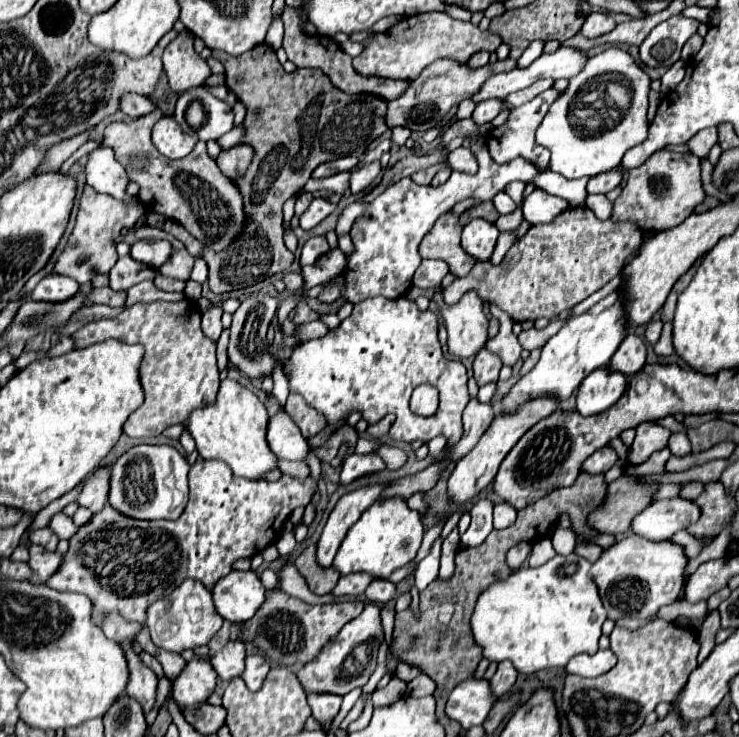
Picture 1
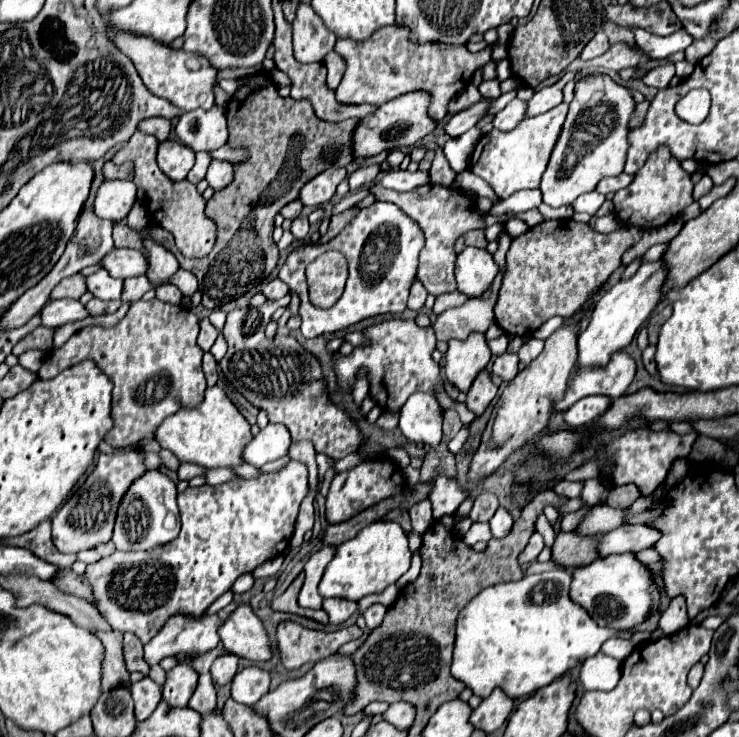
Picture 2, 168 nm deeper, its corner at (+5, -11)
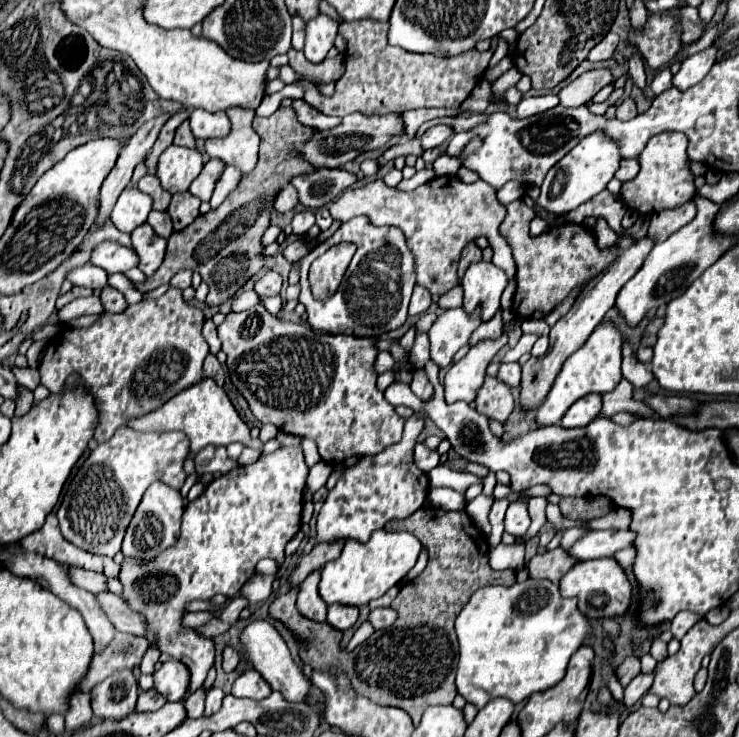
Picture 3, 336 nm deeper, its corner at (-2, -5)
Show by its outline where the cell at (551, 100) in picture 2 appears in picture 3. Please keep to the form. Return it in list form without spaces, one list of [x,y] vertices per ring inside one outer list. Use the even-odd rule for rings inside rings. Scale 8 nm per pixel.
[[[595,68],[595,70],[583,72],[571,84],[563,86],[557,96],[559,96],[559,100],[561,100],[563,106],[581,106],[585,100],[593,98],[611,80],[613,80],[613,76],[611,76],[609,70]]]

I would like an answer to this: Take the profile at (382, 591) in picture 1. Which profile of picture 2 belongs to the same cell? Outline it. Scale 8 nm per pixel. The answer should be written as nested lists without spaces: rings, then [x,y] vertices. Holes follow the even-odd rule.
[[[374,604],[372,608],[368,608],[366,614],[364,614],[364,618],[366,618],[366,628],[368,628],[368,630],[378,628],[378,626],[382,624],[382,620],[384,620],[384,614],[386,614],[386,608],[384,608],[384,606]]]

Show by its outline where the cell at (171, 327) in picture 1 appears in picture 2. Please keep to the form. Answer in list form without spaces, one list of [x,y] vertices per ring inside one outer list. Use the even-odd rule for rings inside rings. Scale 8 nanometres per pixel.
[[[138,300],[134,302],[126,316],[116,326],[88,326],[76,332],[64,346],[54,348],[46,354],[42,368],[38,370],[38,378],[50,380],[60,374],[60,370],[66,370],[74,364],[80,364],[84,360],[94,360],[96,366],[112,380],[112,430],[104,436],[104,442],[108,442],[112,448],[124,448],[124,446],[136,446],[144,438],[152,438],[152,428],[156,424],[162,424],[164,418],[180,410],[184,404],[196,404],[200,402],[200,396],[206,388],[206,378],[202,372],[202,356],[198,344],[198,316],[192,314],[190,308],[184,306],[172,306],[162,300]]]

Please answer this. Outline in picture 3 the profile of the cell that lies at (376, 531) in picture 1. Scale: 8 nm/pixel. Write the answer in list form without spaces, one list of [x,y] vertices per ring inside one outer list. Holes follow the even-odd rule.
[[[373,532],[369,542],[347,540],[341,556],[323,566],[319,594],[327,604],[347,604],[347,606],[363,606],[375,598],[381,598],[391,586],[401,582],[405,574],[415,566],[419,556],[421,542],[415,540],[409,532]]]

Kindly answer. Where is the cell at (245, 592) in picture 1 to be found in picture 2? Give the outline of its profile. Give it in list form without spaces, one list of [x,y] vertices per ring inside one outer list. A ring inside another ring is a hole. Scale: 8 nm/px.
[[[238,606],[238,610],[230,614],[220,628],[220,638],[224,650],[238,658],[246,658],[250,662],[268,662],[272,658],[270,638],[250,606]]]

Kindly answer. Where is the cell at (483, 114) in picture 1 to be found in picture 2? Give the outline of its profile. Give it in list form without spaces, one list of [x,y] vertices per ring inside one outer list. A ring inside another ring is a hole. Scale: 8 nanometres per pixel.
[[[512,100],[504,110],[500,110],[500,112],[494,116],[494,122],[492,122],[494,128],[504,130],[504,132],[514,130],[514,128],[524,120],[526,108],[528,108],[526,102],[522,102],[522,100]]]

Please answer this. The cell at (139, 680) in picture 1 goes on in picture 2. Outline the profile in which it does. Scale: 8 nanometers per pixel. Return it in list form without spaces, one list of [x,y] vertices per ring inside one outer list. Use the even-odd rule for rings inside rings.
[[[96,630],[94,632],[104,644],[104,662],[102,662],[102,688],[116,688],[120,684],[130,686],[130,674],[124,668],[122,658],[122,634],[116,630]]]

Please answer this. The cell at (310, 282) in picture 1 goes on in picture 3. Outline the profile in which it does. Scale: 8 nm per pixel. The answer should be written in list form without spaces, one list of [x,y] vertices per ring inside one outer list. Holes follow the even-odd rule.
[[[255,304],[245,312],[229,312],[223,324],[219,324],[219,340],[227,354],[229,378],[249,402],[255,418],[263,424],[271,422],[283,432],[311,438],[319,446],[319,454],[325,462],[339,464],[353,454],[379,454],[401,440],[405,420],[401,418],[399,430],[399,414],[375,386],[377,374],[373,372],[373,360],[377,350],[373,348],[371,338],[345,334],[305,336],[301,330],[295,332],[291,322],[283,322],[267,312],[263,304]]]

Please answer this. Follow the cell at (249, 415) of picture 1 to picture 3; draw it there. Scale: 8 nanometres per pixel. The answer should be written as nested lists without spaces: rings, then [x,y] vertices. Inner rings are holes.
[[[203,378],[199,384],[173,396],[161,408],[153,410],[141,418],[131,420],[129,426],[133,430],[139,430],[139,432],[175,432],[175,430],[183,432],[189,438],[189,450],[193,454],[201,452],[209,444],[211,446],[227,446],[231,442],[241,442],[241,444],[256,449],[260,453],[263,451],[262,442],[258,438],[251,437],[249,426],[241,420],[239,412],[231,404],[225,390],[219,388],[215,384],[215,380],[211,380],[211,378]]]

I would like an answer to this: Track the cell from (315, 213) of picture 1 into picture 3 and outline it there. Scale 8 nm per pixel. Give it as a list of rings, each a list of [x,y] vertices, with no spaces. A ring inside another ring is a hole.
[[[305,210],[305,212],[299,212],[295,214],[293,222],[291,222],[291,228],[293,228],[293,234],[297,236],[303,236],[307,234],[307,230],[315,224],[315,212],[313,210]]]

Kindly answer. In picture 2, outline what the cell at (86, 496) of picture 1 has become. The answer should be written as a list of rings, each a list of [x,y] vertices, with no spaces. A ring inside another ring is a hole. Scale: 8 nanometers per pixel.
[[[130,450],[130,452],[118,452],[118,454],[100,454],[98,462],[92,470],[92,474],[86,478],[84,486],[78,486],[68,502],[52,516],[52,542],[60,552],[80,552],[80,550],[92,550],[98,544],[106,544],[112,538],[116,512],[120,506],[120,500],[132,486],[136,478],[140,478],[146,472],[144,464],[144,452],[142,450]]]

